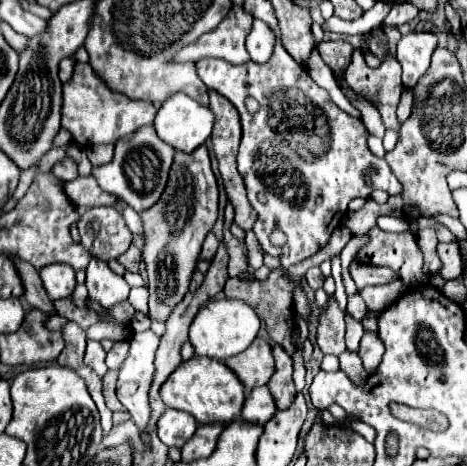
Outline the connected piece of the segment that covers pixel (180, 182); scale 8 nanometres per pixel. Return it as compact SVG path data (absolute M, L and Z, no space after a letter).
M206 146L196 148L192 154L176 152L170 168L168 184L160 200L146 212L140 212L144 226L144 248L142 260L148 272L150 290L150 312L152 320L164 322L170 312L182 302L188 292L192 272L196 268L202 242L212 230L218 218L218 186L210 168L210 156Z

